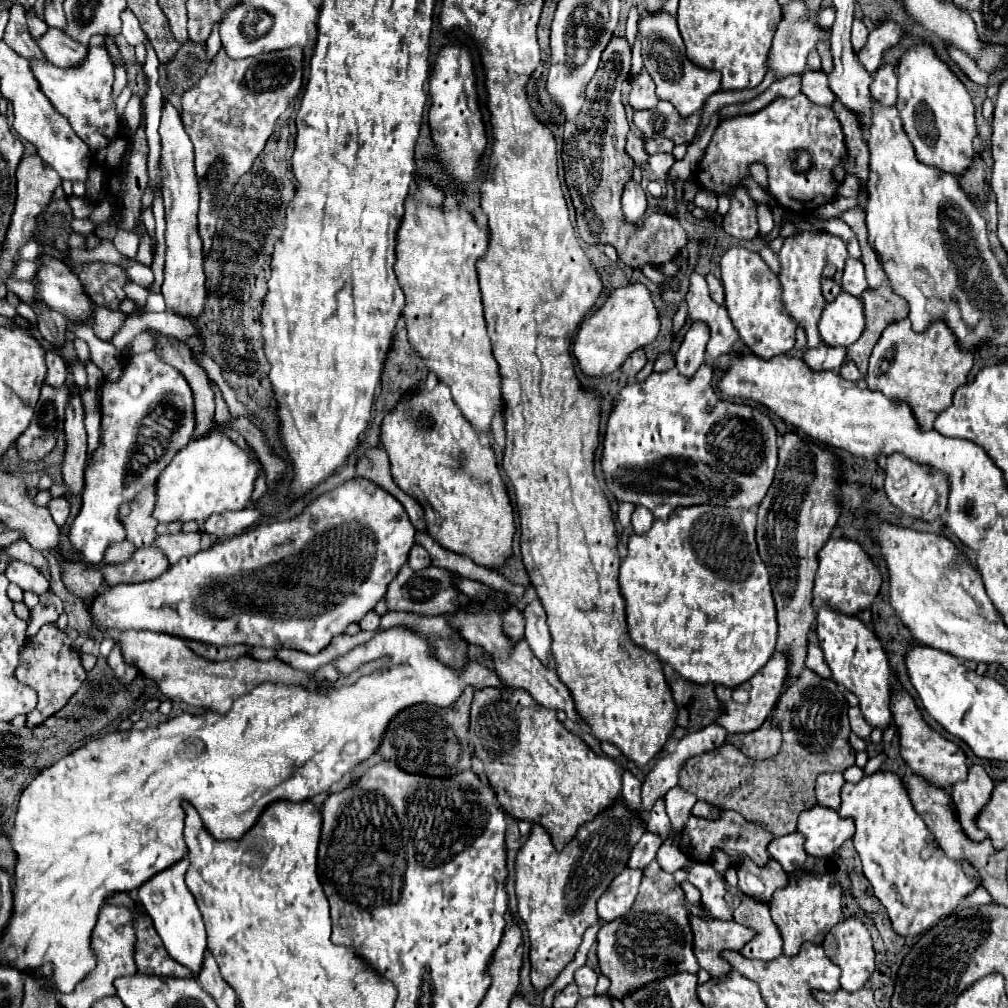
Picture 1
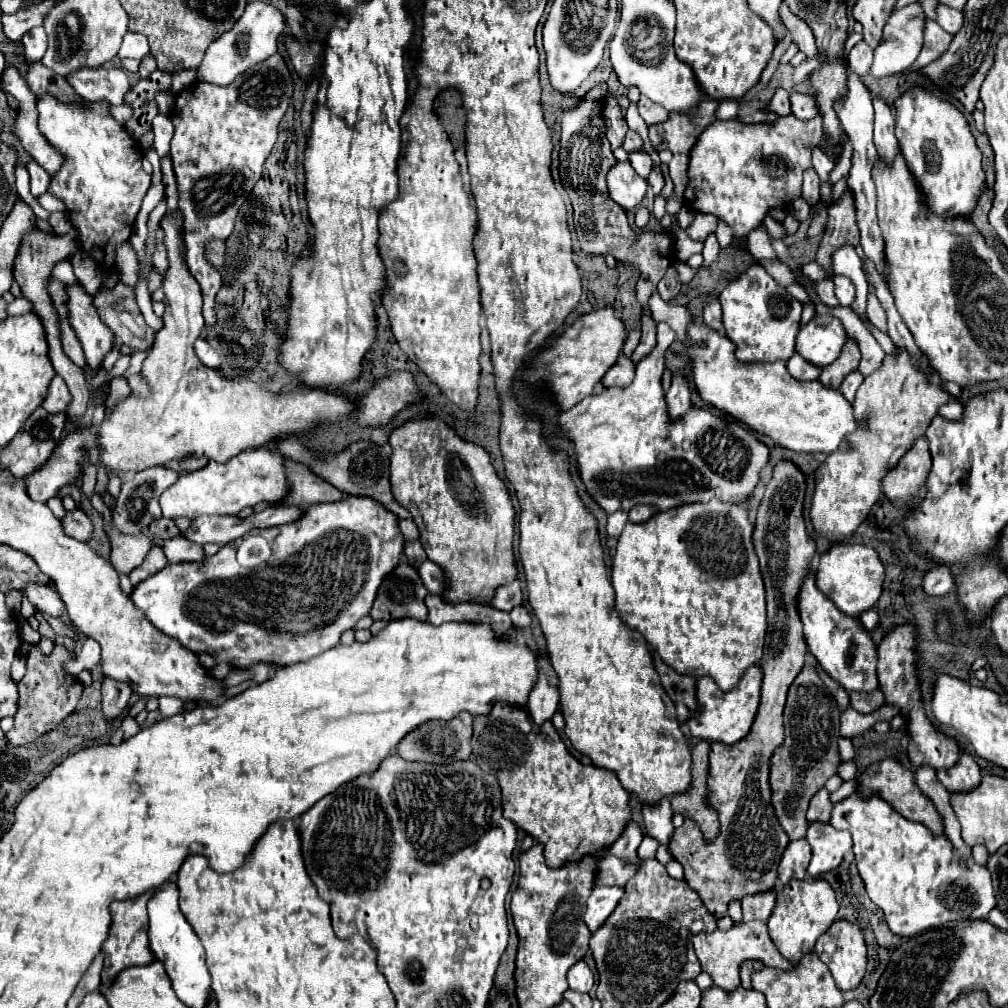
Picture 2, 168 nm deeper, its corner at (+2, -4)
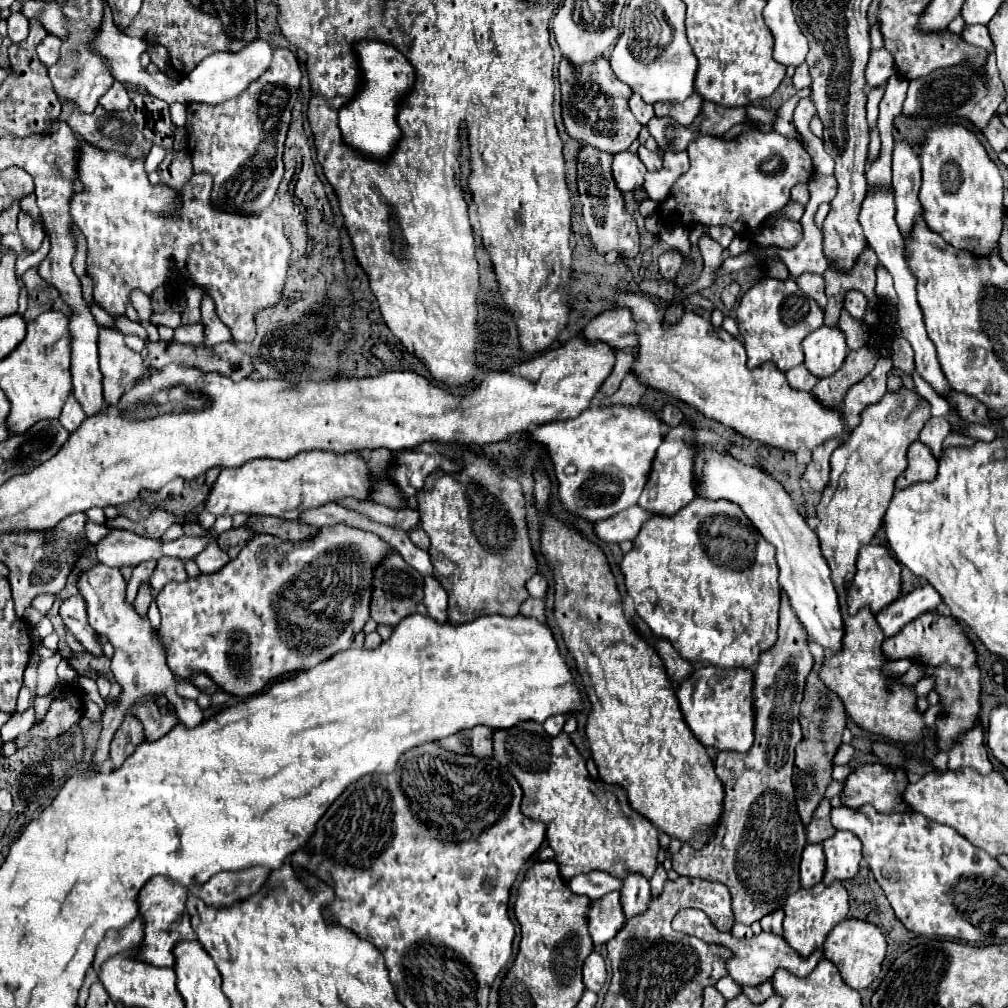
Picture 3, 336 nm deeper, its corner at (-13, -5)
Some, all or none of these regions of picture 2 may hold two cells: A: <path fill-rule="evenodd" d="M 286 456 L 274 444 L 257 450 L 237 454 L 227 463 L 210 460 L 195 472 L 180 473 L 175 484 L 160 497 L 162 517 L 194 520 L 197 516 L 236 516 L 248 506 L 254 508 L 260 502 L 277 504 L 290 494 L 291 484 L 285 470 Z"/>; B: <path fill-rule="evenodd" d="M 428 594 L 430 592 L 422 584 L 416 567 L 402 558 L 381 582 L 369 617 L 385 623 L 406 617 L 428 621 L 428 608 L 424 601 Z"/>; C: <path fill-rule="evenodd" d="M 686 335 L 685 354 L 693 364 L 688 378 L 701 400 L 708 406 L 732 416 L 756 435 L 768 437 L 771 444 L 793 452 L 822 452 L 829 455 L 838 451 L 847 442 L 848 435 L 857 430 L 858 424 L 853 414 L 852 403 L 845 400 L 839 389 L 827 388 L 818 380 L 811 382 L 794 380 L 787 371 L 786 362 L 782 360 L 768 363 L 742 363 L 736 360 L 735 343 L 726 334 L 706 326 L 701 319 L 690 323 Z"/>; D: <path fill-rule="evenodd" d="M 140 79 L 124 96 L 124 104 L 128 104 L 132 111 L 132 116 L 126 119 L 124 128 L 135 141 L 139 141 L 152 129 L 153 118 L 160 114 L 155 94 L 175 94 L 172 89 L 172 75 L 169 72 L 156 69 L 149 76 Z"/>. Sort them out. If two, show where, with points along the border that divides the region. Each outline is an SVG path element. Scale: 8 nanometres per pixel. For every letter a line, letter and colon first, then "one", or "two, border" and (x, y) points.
A: one
B: one
C: one
D: one

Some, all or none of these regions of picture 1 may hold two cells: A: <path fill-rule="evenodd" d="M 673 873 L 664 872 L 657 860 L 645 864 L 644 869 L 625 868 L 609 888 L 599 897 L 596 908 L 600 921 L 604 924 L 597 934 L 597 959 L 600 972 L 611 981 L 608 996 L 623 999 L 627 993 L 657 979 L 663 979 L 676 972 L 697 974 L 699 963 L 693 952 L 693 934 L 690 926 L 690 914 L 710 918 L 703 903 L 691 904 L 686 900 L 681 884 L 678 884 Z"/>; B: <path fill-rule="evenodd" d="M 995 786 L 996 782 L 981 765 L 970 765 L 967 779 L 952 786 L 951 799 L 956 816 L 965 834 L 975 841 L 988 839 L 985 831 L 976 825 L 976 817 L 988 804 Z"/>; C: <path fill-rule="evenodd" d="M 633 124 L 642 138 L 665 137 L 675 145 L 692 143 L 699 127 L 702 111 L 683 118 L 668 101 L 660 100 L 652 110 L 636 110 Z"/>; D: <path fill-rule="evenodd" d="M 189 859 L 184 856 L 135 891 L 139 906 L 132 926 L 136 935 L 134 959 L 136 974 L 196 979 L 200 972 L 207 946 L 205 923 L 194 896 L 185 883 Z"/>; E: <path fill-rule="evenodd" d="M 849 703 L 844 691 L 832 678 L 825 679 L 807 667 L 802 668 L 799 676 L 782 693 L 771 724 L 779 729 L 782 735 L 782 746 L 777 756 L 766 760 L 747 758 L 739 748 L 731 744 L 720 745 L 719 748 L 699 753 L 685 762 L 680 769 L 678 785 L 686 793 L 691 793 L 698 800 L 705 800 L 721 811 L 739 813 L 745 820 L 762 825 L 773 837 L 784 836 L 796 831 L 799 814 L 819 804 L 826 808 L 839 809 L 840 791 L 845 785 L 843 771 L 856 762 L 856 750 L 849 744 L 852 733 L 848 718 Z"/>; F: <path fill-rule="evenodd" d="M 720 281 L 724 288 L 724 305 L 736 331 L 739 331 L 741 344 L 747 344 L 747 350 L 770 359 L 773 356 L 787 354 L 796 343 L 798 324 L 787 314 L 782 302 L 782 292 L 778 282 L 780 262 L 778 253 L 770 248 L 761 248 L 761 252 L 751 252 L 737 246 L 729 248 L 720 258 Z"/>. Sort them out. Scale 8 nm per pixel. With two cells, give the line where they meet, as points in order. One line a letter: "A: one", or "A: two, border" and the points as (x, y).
A: two, border (642, 869), (642, 880), (638, 885), (631, 907), (624, 915), (604, 923)
B: one
C: one
D: two, border (139, 906), (151, 919), (154, 930), (167, 953), (173, 959), (176, 959), (197, 973)
E: two, border (841, 772), (827, 771), (816, 778), (814, 793), (817, 803)
F: two, border (759, 253), (764, 263), (777, 273)

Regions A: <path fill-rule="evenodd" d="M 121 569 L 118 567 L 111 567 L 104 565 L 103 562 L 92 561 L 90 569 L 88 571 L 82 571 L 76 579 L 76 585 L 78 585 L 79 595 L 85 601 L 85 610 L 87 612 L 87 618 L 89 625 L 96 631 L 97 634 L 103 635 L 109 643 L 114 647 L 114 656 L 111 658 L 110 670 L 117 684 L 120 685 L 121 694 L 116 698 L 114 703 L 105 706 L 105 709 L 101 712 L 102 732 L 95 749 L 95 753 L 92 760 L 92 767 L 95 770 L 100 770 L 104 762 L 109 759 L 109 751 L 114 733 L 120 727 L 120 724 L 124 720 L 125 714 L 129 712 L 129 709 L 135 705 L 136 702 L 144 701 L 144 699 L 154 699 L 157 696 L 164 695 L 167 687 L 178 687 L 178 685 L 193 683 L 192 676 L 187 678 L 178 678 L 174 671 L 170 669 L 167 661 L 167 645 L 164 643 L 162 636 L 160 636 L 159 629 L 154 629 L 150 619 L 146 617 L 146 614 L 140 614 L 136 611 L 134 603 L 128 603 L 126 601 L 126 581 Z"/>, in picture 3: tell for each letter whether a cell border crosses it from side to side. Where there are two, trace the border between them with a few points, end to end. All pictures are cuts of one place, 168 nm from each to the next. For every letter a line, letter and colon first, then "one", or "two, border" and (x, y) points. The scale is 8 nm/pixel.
A: one

